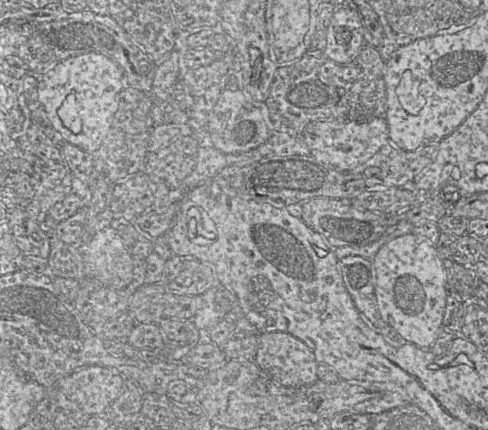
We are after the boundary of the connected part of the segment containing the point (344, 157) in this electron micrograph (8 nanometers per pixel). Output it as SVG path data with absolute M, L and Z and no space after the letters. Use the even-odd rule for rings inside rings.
M385 117L367 121L319 120L309 123L303 133L312 156L319 164L342 172L363 167L389 142Z

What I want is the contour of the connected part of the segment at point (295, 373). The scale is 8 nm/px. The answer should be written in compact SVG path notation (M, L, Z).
M285 332L259 334L254 362L276 384L285 388L302 388L318 380L318 363L313 353L301 340Z

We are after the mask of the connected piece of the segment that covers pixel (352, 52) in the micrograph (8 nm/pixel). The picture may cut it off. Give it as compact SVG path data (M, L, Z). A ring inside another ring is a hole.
M347 5L339 6L326 28L325 55L338 64L349 63L365 44L358 14Z

